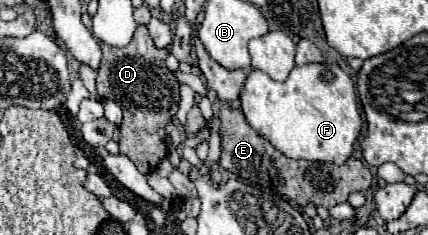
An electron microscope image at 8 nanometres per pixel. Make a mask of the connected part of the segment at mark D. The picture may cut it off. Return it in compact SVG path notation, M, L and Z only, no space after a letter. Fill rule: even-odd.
M138 25L132 41L126 47L116 49L116 47L102 43L102 53L104 53L104 57L102 57L102 63L98 69L96 87L104 99L116 101L124 111L122 125L118 127L120 129L120 141L118 141L120 153L130 157L140 173L150 173L156 169L156 165L168 153L168 147L164 141L164 127L168 123L178 125L176 111L178 111L178 103L180 103L180 83L176 81L174 73L164 65L168 51L156 49L156 47L150 49L148 29L146 29L146 25ZM156 103L158 103L158 109L156 109ZM152 149L156 155L150 153Z

